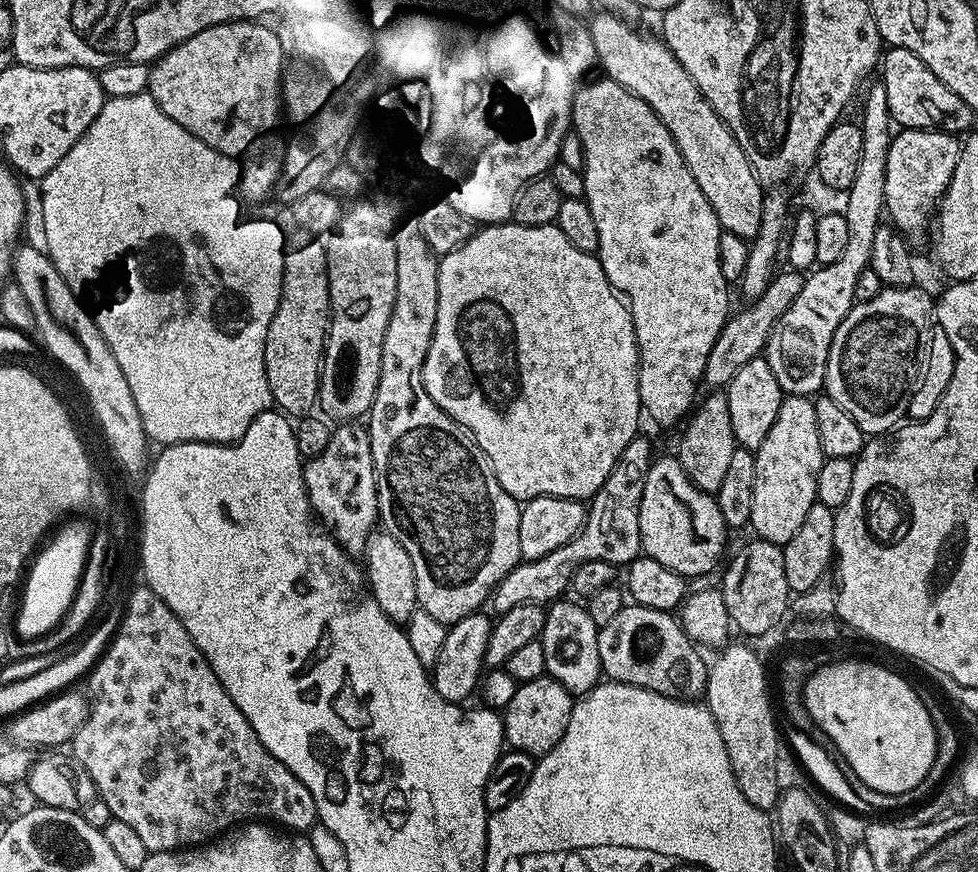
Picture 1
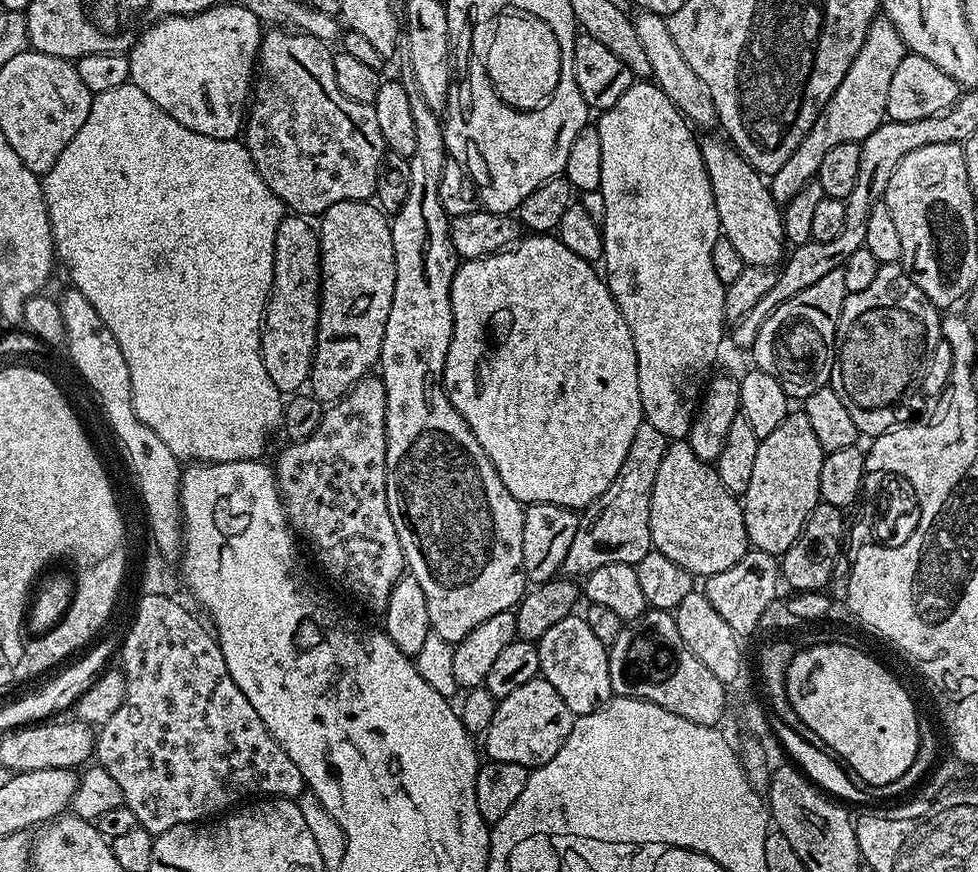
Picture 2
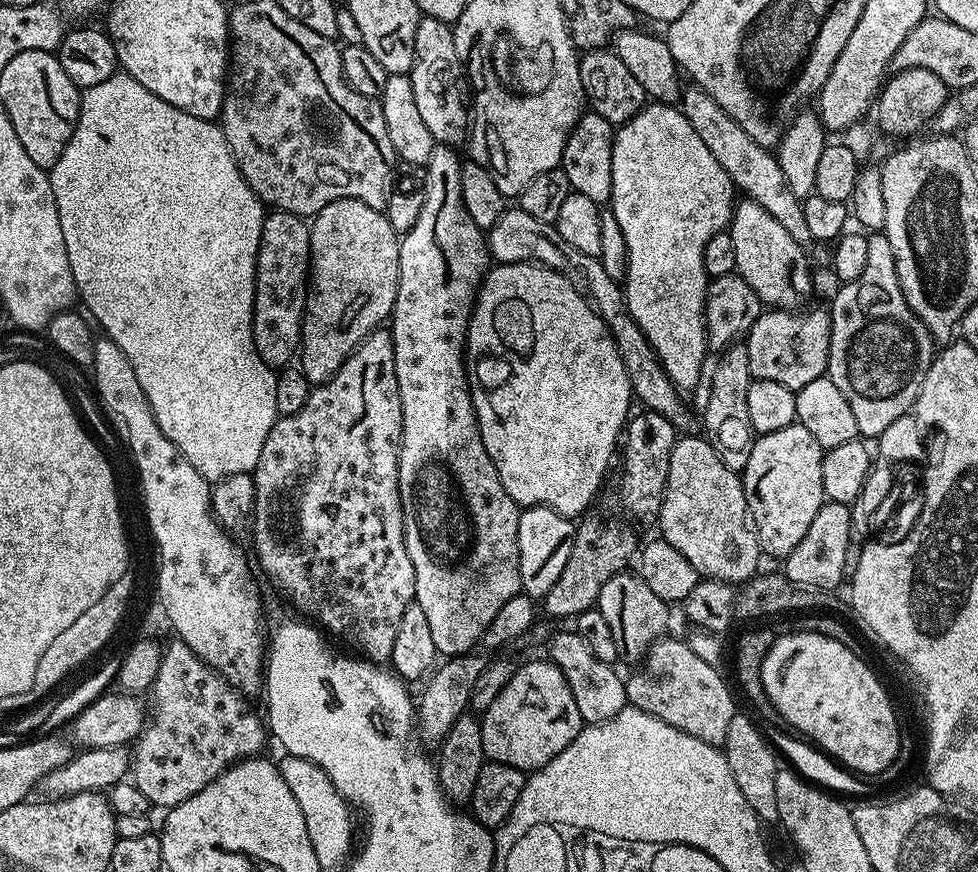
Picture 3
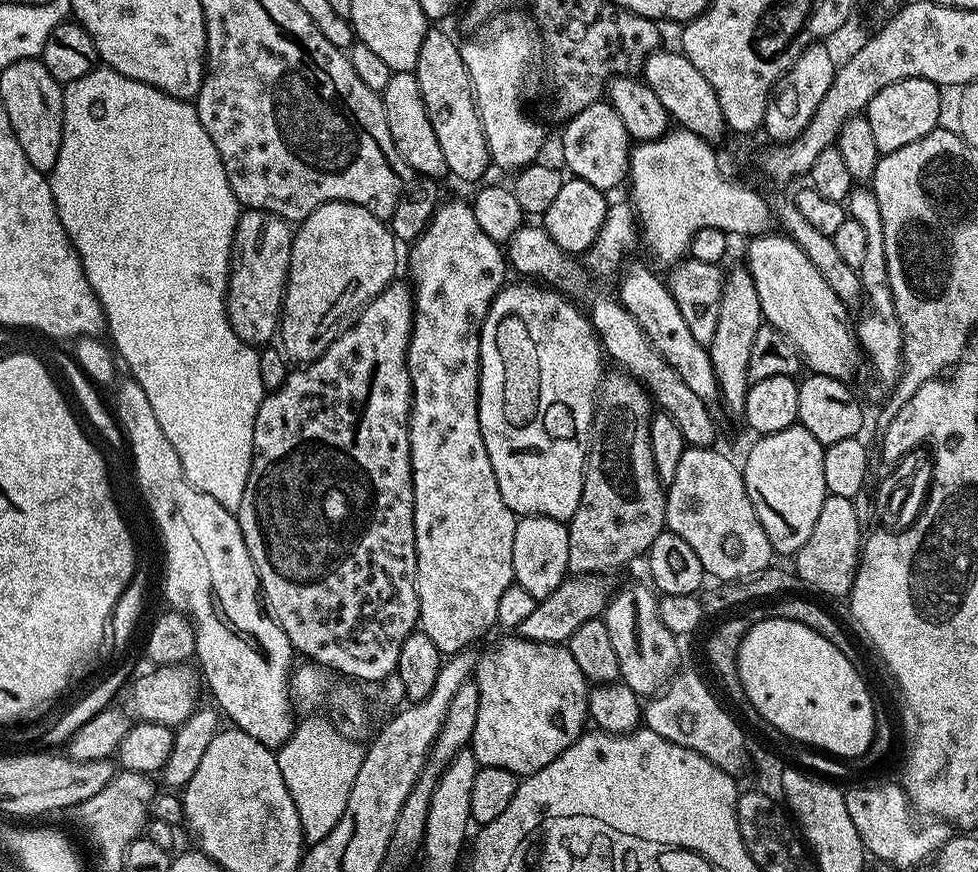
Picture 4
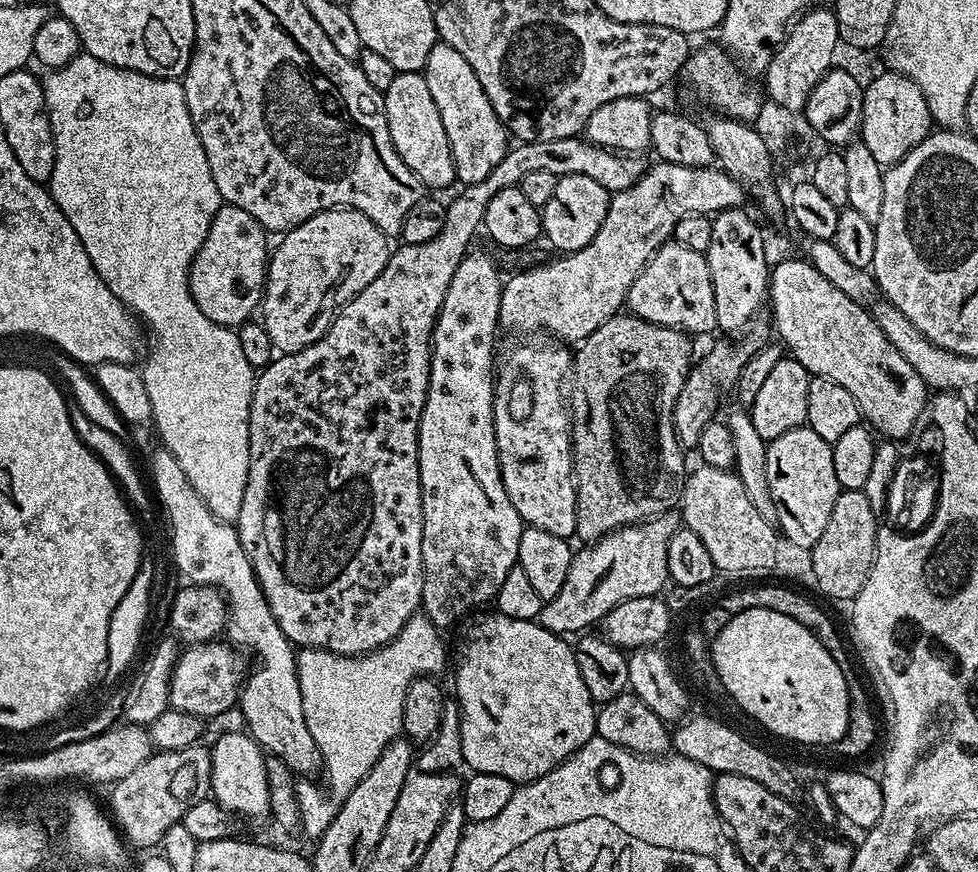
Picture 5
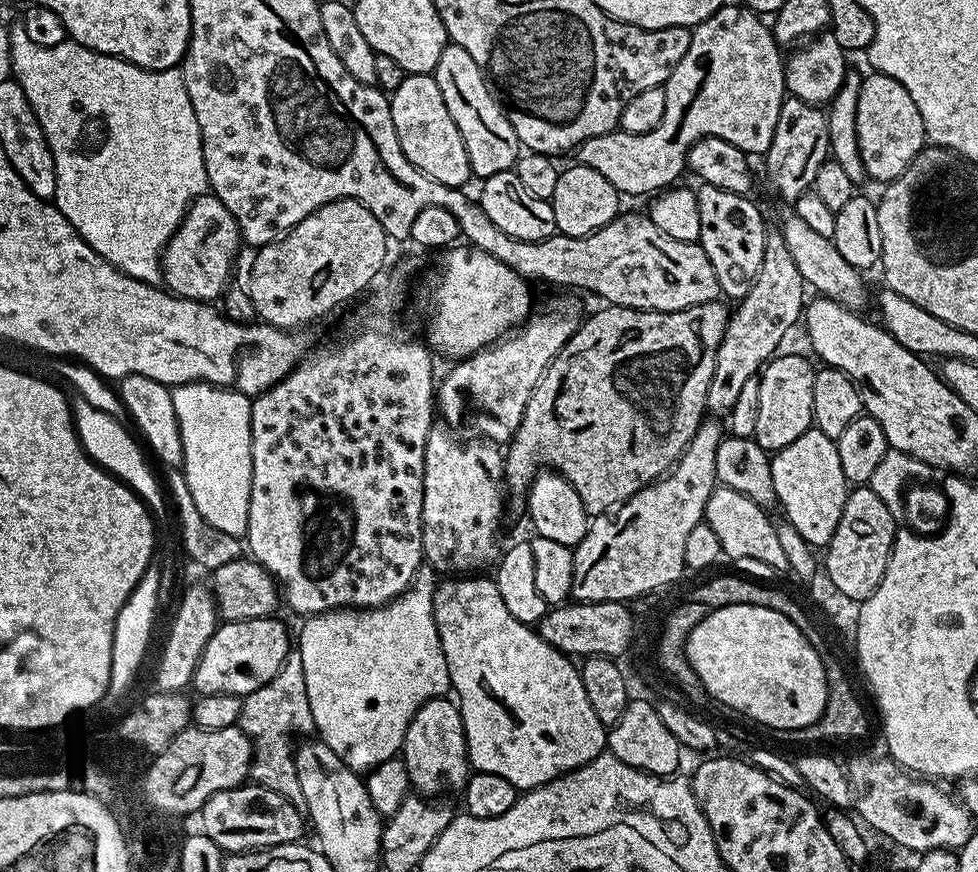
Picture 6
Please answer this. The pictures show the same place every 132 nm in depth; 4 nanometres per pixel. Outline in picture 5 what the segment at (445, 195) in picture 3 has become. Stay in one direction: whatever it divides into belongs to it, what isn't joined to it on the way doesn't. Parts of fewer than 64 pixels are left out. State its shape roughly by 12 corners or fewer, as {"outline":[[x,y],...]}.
{"outline":[[454,270],[420,415],[423,615],[495,601],[525,530],[502,482],[502,275]]}

